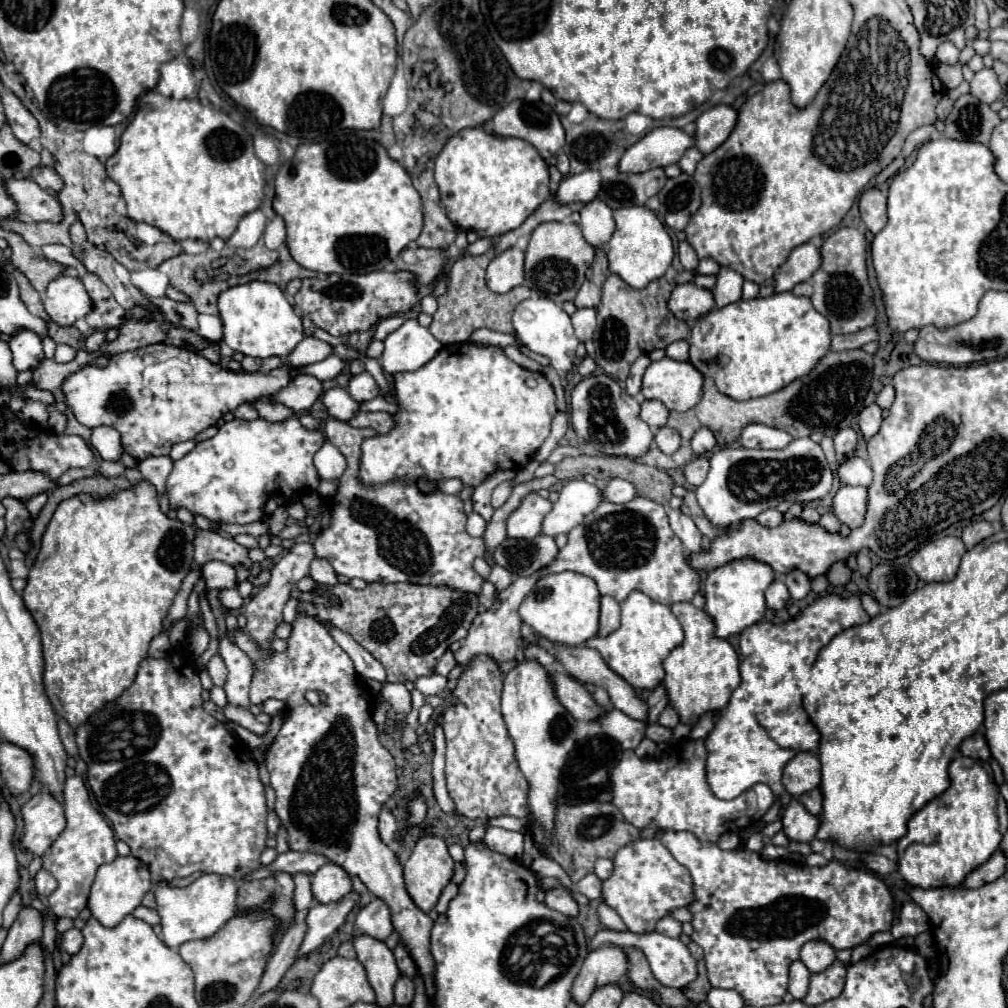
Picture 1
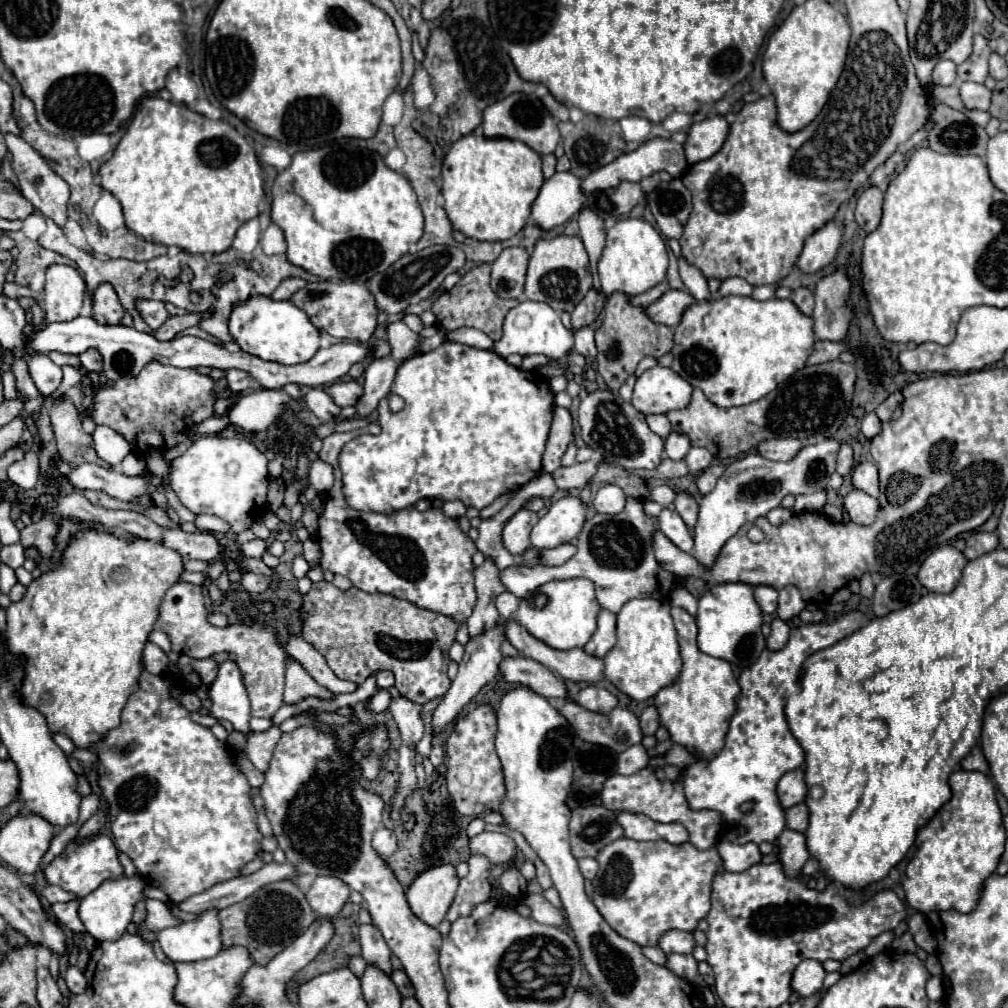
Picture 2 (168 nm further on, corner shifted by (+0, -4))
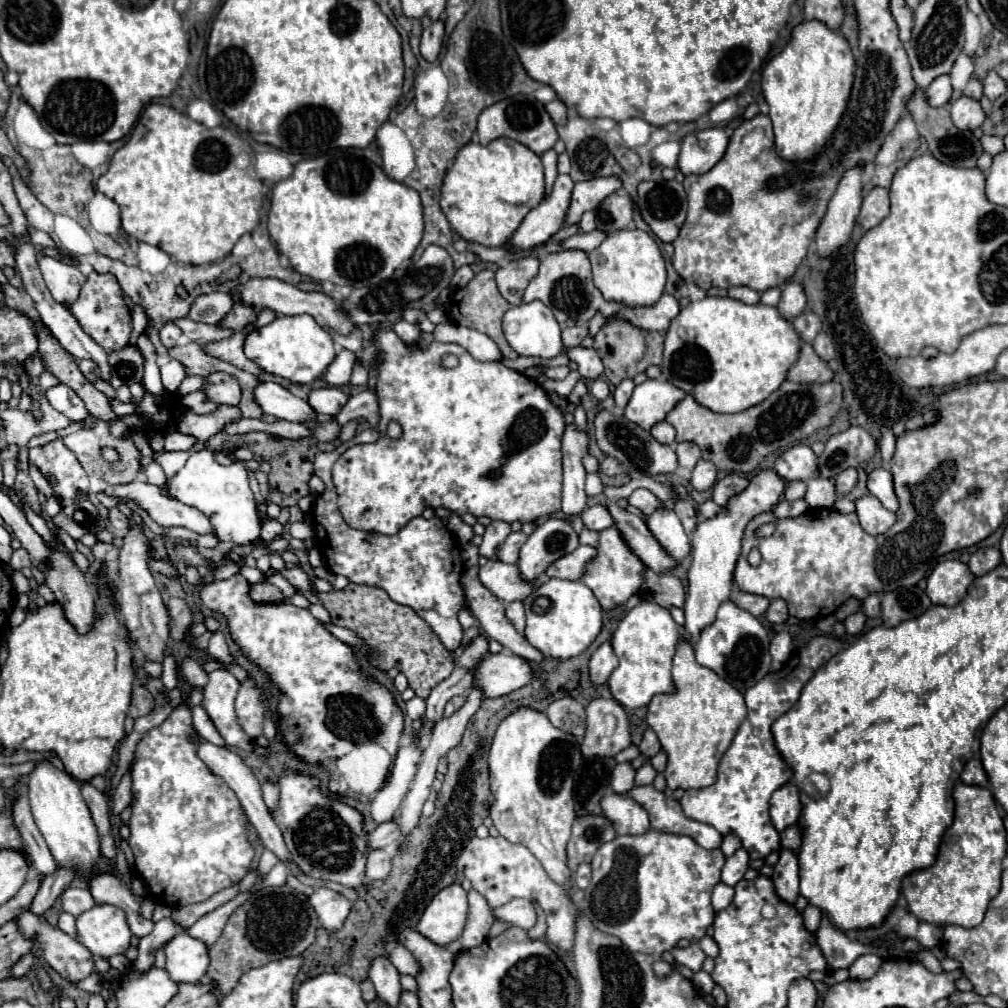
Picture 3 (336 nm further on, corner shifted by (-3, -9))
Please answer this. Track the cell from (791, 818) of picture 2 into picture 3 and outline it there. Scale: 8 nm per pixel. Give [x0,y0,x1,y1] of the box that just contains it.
[781,824,801,852]

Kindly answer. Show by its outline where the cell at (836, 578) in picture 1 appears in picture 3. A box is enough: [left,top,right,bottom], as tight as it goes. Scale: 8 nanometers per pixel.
[844,612,866,635]

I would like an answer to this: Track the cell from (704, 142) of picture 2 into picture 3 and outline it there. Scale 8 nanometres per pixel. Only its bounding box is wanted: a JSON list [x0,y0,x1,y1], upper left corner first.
[677,128,729,176]

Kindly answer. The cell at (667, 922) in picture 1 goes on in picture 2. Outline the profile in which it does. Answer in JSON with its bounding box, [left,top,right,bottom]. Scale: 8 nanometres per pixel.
[658,931,696,953]

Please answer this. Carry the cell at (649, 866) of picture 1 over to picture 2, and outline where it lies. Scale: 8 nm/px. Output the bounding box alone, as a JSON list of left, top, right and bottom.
[592,837,720,947]

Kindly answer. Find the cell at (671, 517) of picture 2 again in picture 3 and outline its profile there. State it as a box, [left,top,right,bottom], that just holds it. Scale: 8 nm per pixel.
[647,508,691,562]

